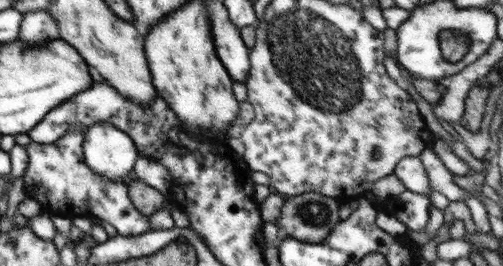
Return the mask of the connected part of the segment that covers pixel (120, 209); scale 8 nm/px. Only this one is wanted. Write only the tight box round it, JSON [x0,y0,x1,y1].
[23,128,152,237]

